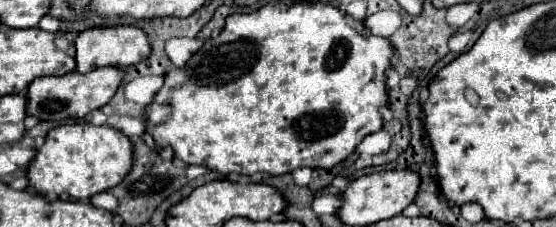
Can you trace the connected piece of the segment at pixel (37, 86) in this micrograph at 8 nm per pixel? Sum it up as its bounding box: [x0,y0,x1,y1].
[25,67,123,121]

